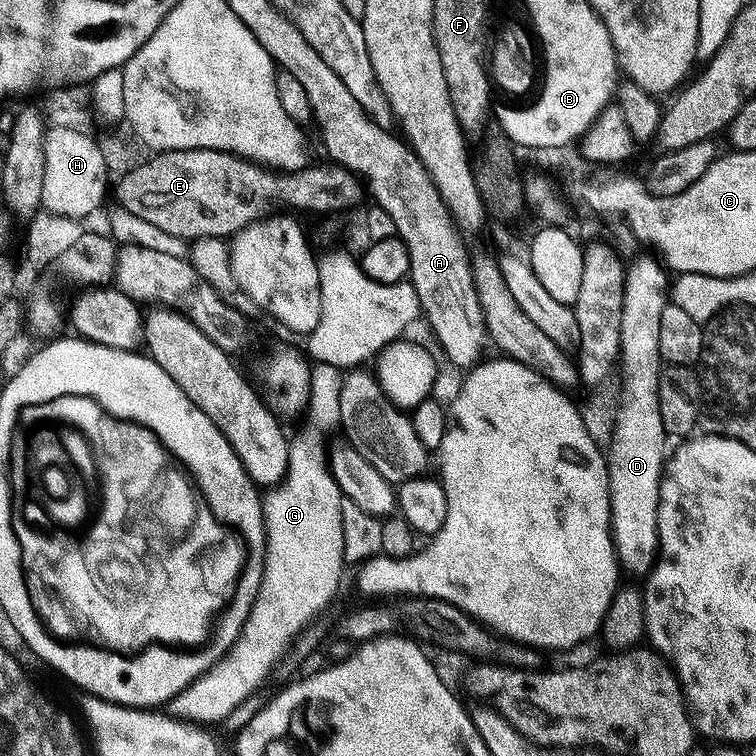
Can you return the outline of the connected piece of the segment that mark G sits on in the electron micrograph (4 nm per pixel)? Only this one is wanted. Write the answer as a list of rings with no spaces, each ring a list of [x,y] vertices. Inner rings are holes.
[[[300,436],[291,441],[288,475],[263,497],[264,525],[266,526],[266,562],[262,586],[258,598],[250,610],[250,618],[232,649],[200,680],[195,680],[182,694],[166,705],[167,715],[177,720],[187,720],[201,726],[223,725],[279,669],[285,656],[289,655],[296,639],[317,623],[316,619],[332,604],[340,592],[340,579],[344,576],[346,563],[343,550],[343,506],[346,501],[339,484],[330,471],[330,452],[324,449],[320,436]]]

